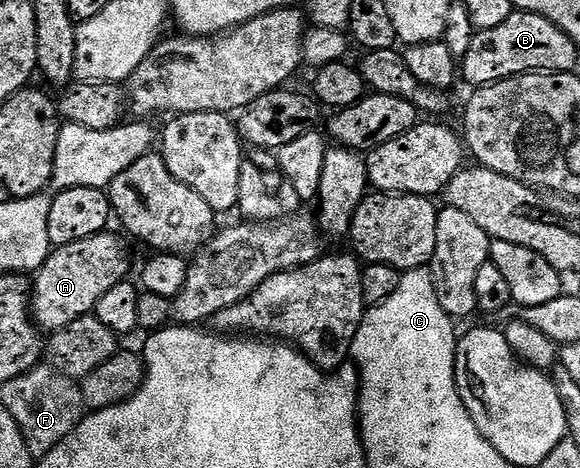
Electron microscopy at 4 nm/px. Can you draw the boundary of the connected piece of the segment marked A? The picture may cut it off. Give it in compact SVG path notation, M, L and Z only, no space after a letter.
M101 232L91 238L79 238L79 242L53 248L45 265L32 277L31 315L38 329L49 334L58 332L63 326L90 315L99 298L116 284L117 248L101 248Z

